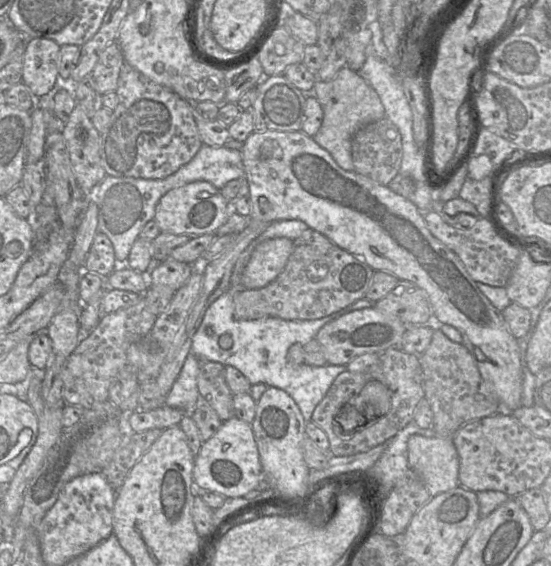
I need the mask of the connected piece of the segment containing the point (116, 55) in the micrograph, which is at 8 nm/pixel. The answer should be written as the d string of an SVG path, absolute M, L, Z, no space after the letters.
M117 42L108 44L100 54L92 71L92 76L102 96L108 92L116 91L120 70L124 61L123 53Z

